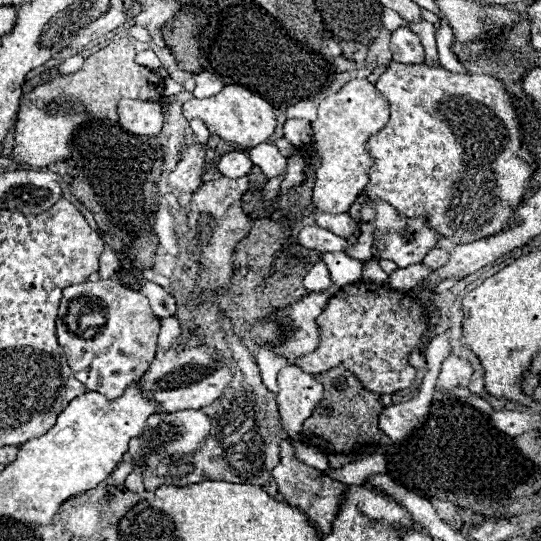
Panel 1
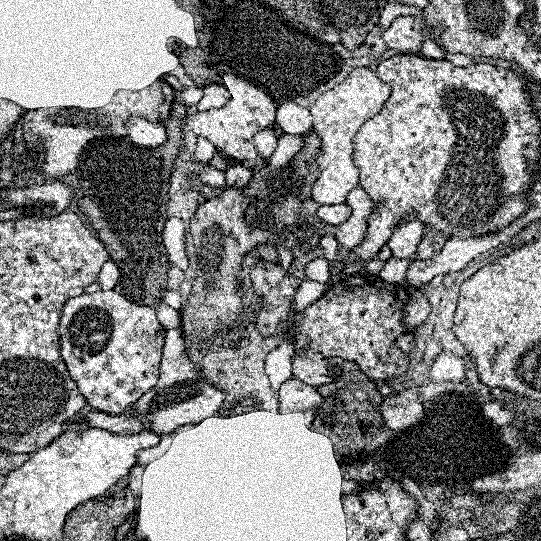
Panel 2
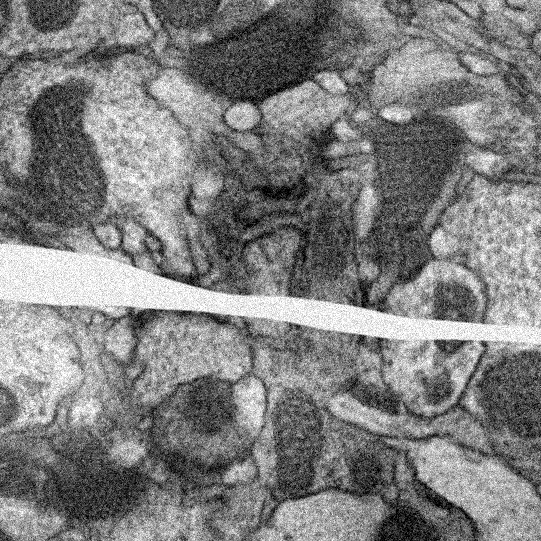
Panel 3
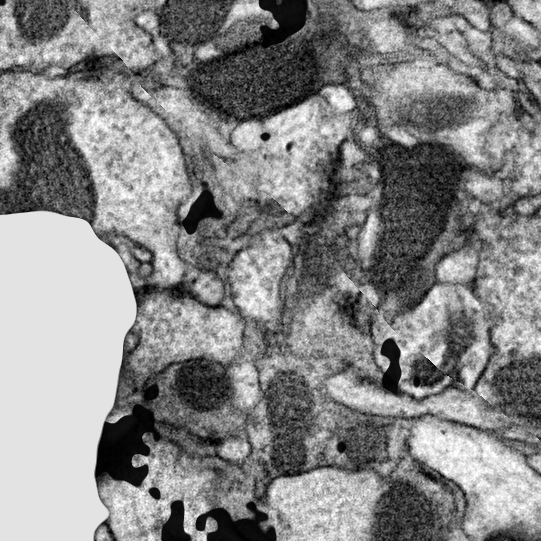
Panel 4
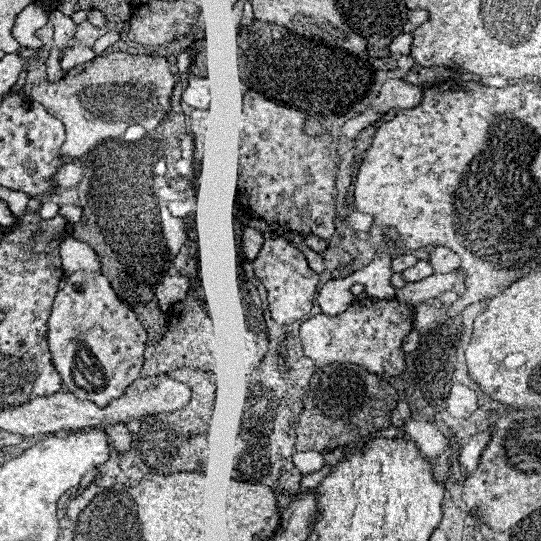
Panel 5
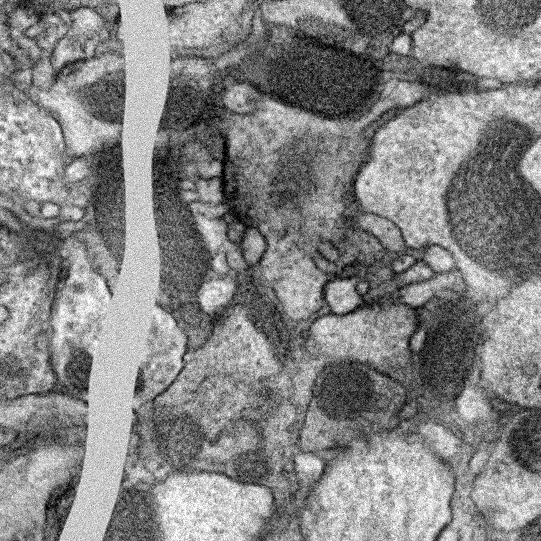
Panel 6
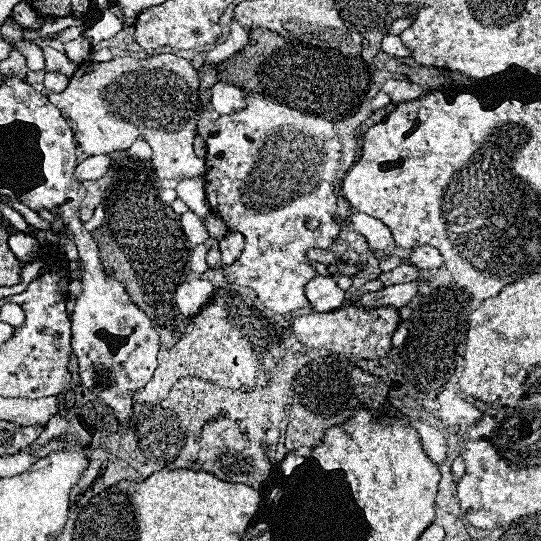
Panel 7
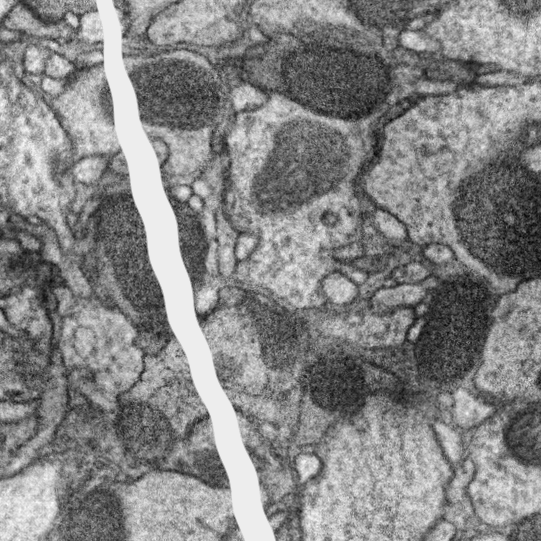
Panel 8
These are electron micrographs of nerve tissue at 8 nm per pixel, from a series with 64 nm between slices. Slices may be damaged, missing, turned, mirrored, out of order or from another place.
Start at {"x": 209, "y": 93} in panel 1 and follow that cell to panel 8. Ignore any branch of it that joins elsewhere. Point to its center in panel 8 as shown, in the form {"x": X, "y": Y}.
{"x": 245, "y": 97}

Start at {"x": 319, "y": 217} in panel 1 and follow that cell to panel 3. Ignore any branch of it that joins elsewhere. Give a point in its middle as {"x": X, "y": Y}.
{"x": 202, "y": 209}

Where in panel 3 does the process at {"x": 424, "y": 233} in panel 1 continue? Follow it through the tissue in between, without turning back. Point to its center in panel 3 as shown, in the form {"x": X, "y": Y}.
{"x": 132, "y": 235}

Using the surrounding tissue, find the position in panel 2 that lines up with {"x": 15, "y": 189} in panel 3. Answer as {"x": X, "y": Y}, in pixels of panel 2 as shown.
{"x": 523, "y": 201}

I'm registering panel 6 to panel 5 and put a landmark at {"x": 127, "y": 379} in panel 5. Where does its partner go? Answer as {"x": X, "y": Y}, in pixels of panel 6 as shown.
{"x": 165, "y": 382}

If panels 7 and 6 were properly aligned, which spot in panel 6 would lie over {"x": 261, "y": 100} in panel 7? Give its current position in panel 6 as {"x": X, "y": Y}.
{"x": 279, "y": 101}

